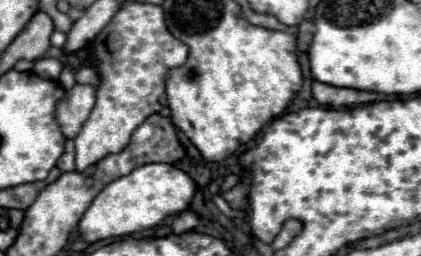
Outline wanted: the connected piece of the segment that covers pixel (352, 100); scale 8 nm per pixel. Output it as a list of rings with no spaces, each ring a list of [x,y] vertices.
[[[313,82],[313,96],[317,98],[317,102],[327,104],[331,108],[339,108],[339,106],[355,106],[359,104],[369,104],[375,102],[379,96],[375,92],[357,92],[351,88],[333,88],[329,84],[323,82]]]

